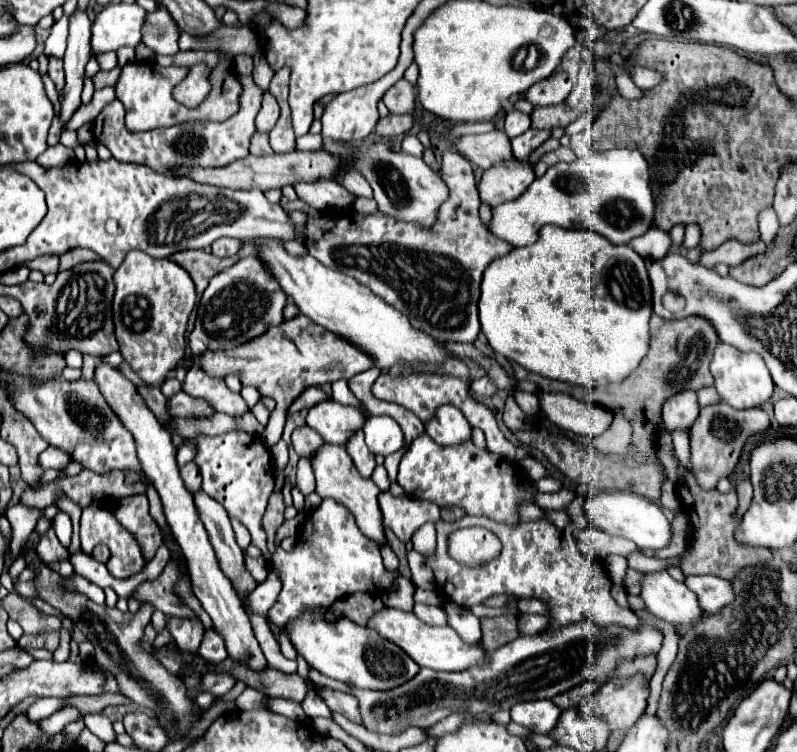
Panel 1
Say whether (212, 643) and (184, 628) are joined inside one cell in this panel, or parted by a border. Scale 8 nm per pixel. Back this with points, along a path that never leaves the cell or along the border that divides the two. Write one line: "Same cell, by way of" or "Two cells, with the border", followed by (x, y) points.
Two cells, with the border (198, 654), (199, 647), (201, 646), (204, 637), (204, 630)

